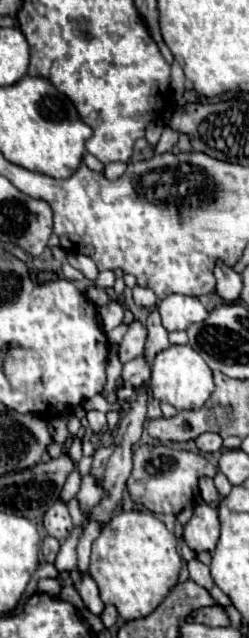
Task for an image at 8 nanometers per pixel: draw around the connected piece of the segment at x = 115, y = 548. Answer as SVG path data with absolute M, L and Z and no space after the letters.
M122 512L116 514L92 544L90 574L100 588L104 604L114 604L124 620L150 616L178 584L182 558L174 534L154 514Z

